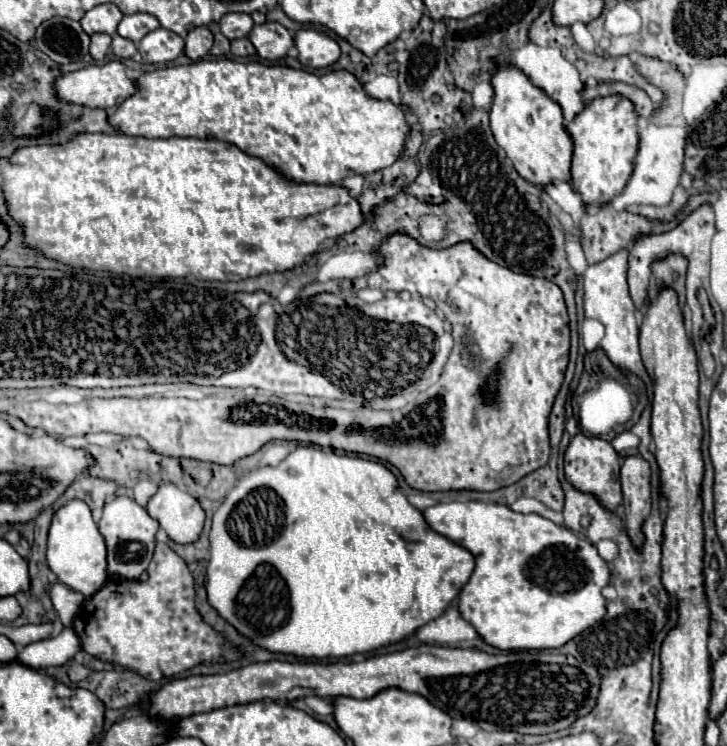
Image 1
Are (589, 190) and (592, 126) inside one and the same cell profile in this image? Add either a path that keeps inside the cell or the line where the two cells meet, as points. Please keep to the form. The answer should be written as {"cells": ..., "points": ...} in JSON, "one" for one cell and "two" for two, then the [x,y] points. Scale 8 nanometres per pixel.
{"cells":"one","points":[[584,189],[598,150]]}

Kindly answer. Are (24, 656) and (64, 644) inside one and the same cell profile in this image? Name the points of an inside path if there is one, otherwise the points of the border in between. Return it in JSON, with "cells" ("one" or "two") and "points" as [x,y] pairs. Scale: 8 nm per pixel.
{"cells":"one","points":[[41,657]]}

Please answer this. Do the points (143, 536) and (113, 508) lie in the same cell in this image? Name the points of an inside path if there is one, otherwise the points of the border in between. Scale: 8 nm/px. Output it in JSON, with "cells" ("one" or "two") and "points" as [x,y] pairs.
{"cells":"one","points":[[127,525]]}

